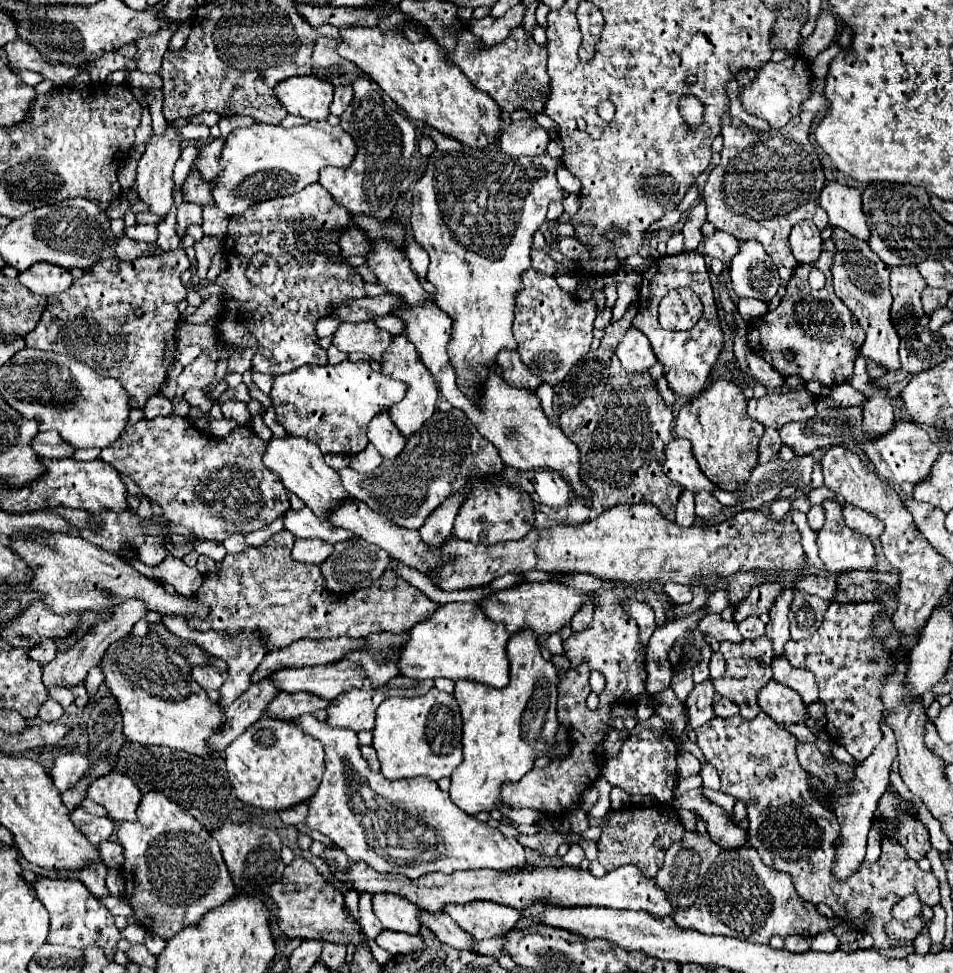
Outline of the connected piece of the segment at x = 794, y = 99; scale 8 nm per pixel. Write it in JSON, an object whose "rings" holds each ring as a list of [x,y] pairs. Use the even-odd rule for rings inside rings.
{"rings":[[[796,54],[792,58],[786,58],[778,64],[768,62],[768,64],[764,64],[764,68],[758,70],[756,80],[750,86],[744,88],[742,106],[746,108],[748,114],[766,120],[770,128],[780,130],[782,126],[788,124],[788,120],[792,116],[796,116],[800,112],[800,104],[810,98],[810,94],[812,94],[810,92],[810,82],[812,82],[810,62],[800,54]]]}

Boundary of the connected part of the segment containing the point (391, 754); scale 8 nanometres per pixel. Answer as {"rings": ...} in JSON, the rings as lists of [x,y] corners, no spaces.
{"rings":[[[430,688],[424,696],[416,698],[386,698],[376,712],[374,740],[372,746],[378,752],[382,774],[390,780],[426,776],[430,780],[440,780],[452,776],[452,772],[462,764],[462,718],[458,702],[452,694],[444,694],[436,688]]]}

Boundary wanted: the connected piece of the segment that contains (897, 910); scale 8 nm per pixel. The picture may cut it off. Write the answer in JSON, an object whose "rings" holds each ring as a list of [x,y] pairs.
{"rings":[[[910,894],[910,896],[902,898],[898,904],[894,904],[892,916],[896,920],[908,920],[912,916],[918,916],[920,914],[920,908],[922,908],[922,902],[920,902],[918,894]]]}

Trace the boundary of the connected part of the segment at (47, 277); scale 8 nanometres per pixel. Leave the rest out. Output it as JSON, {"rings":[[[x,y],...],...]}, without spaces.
{"rings":[[[36,264],[30,266],[30,270],[24,270],[18,274],[20,284],[24,284],[30,292],[40,296],[56,296],[70,288],[72,276],[68,270],[52,264]]]}

